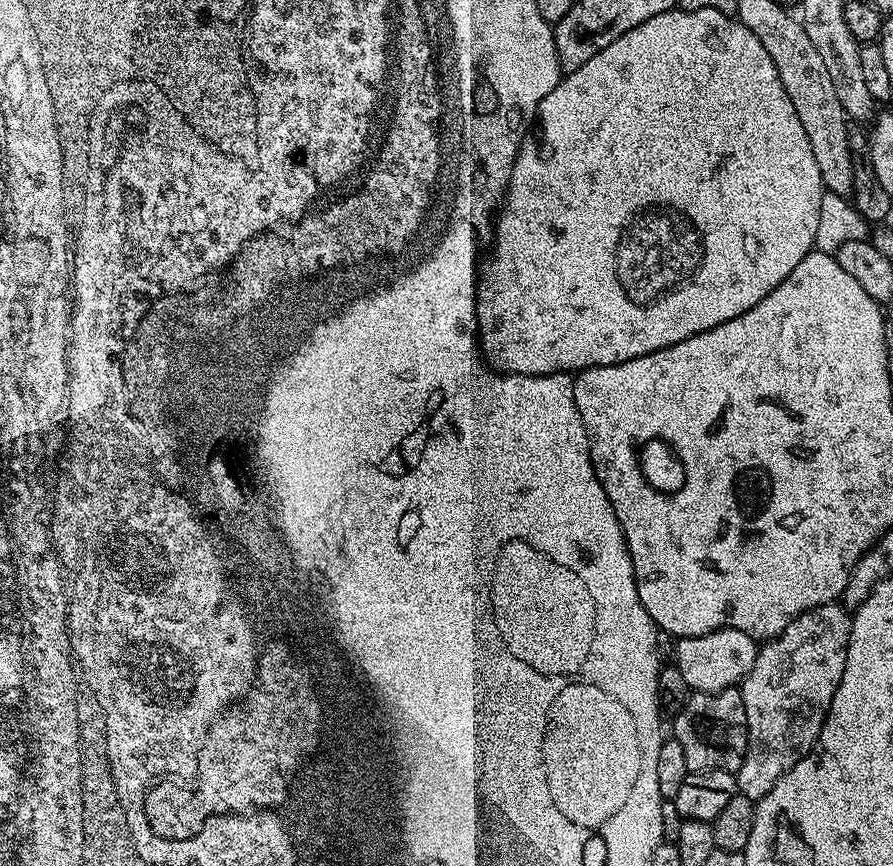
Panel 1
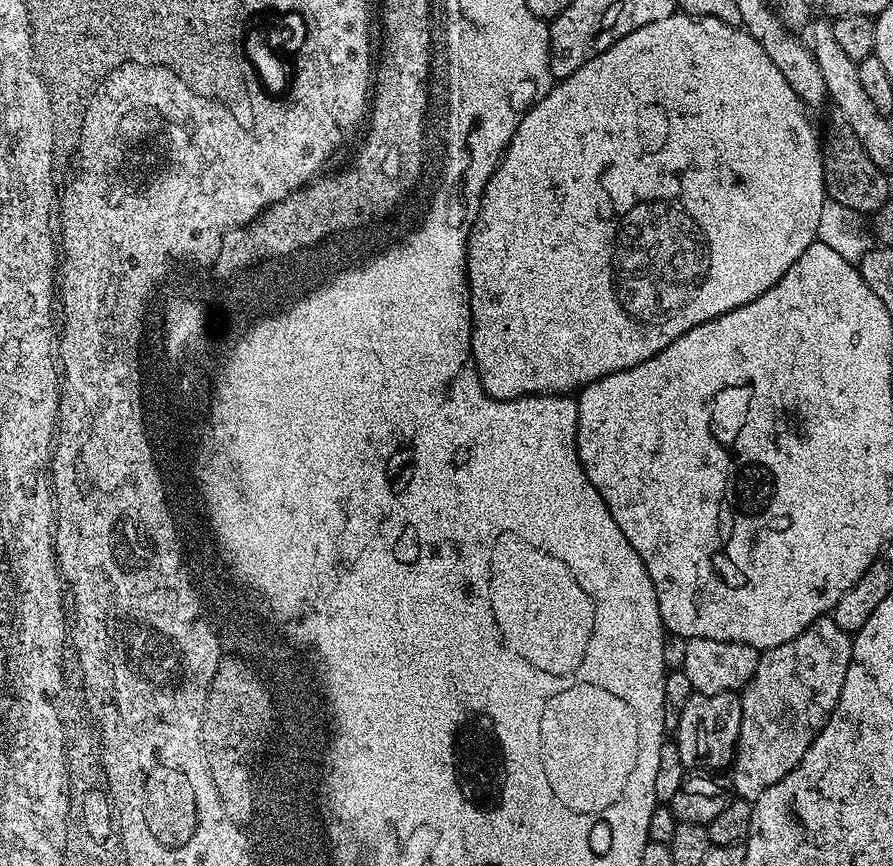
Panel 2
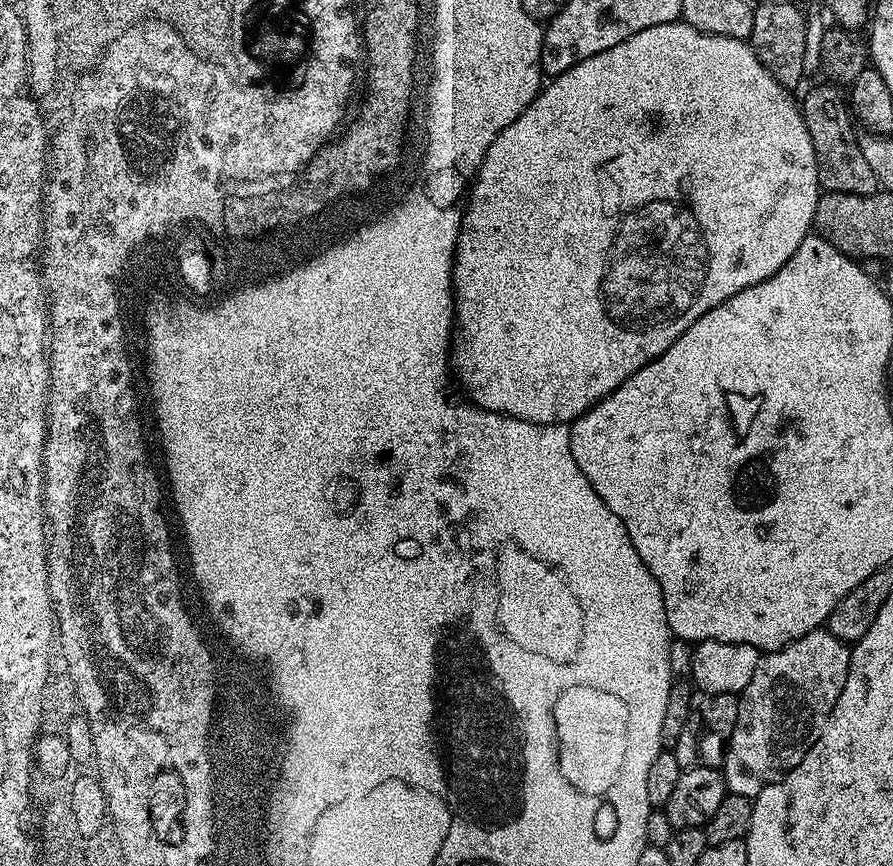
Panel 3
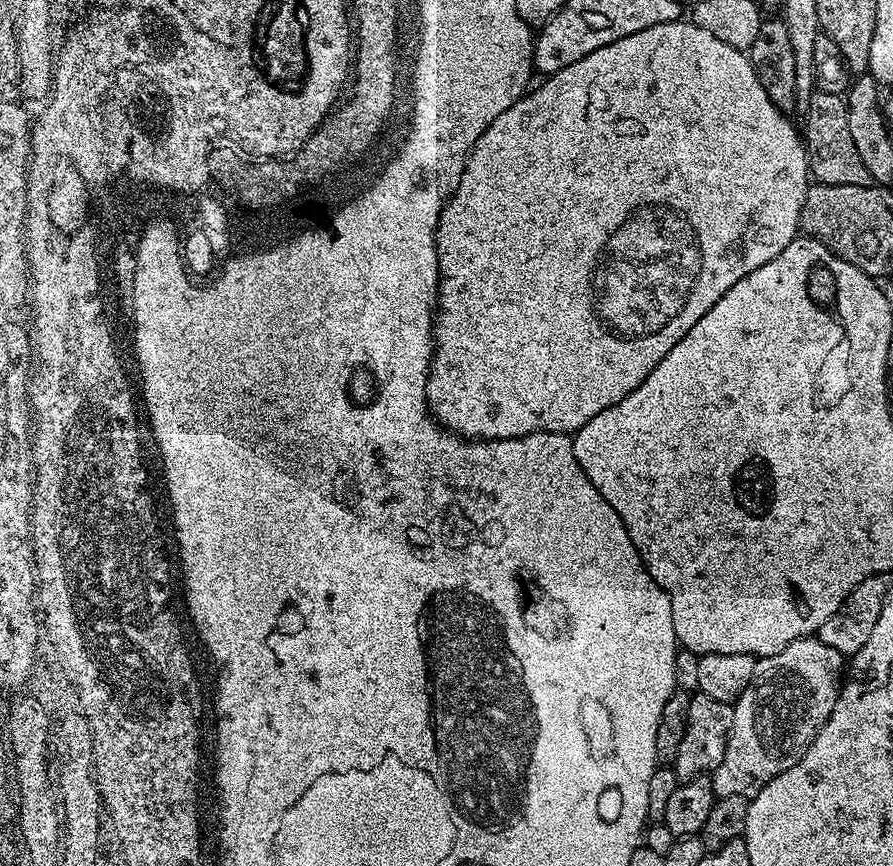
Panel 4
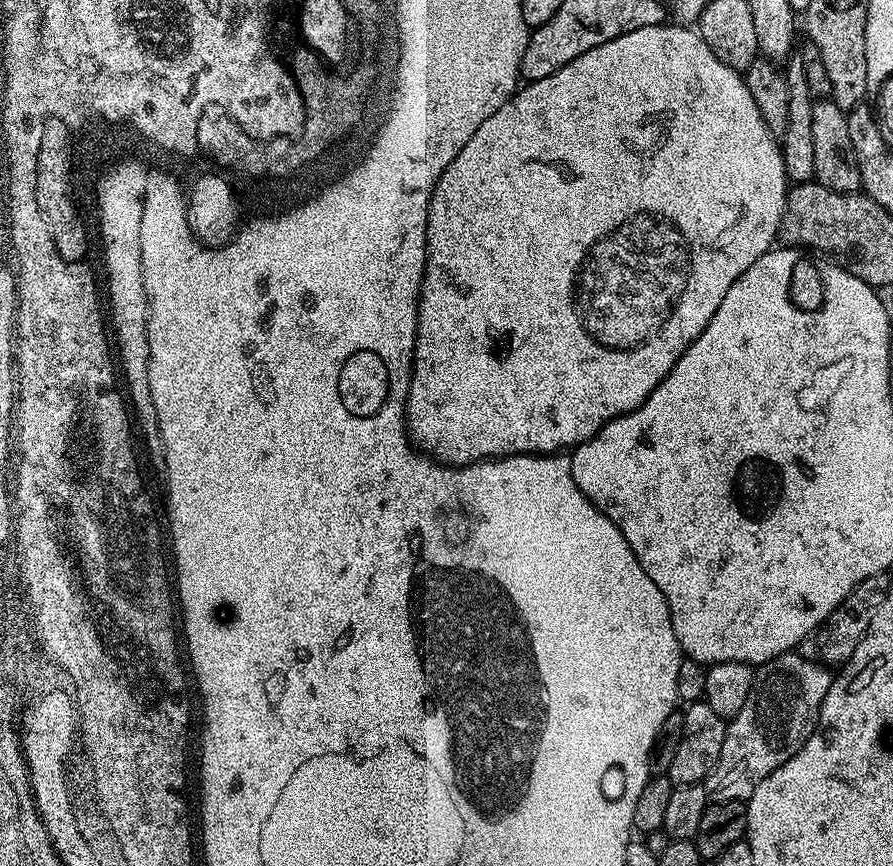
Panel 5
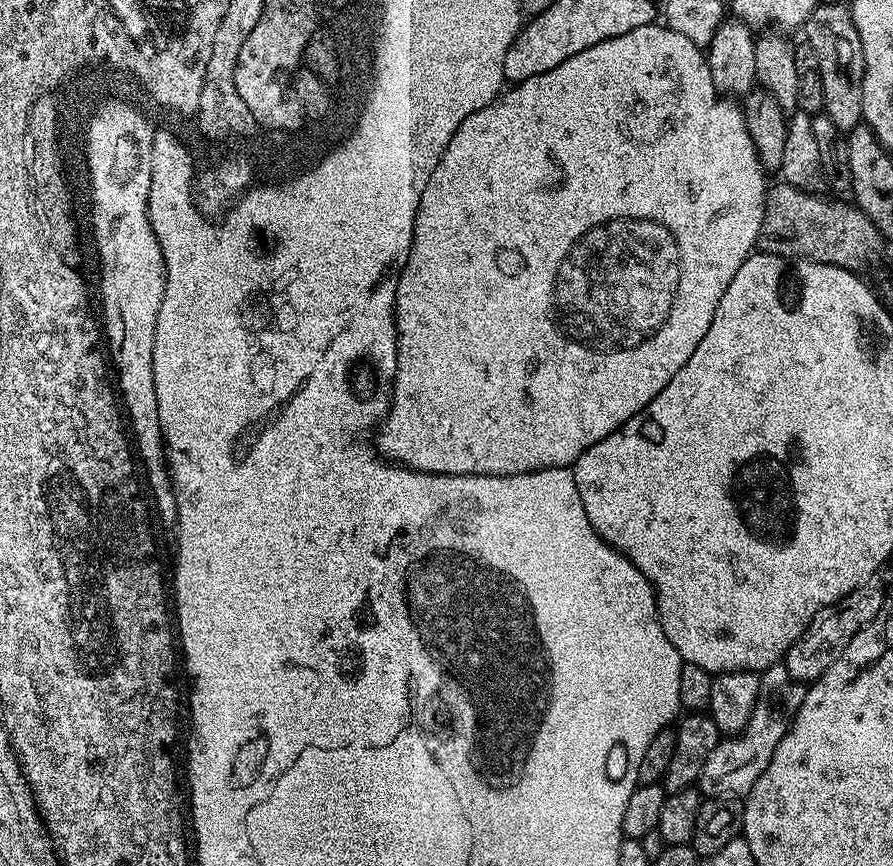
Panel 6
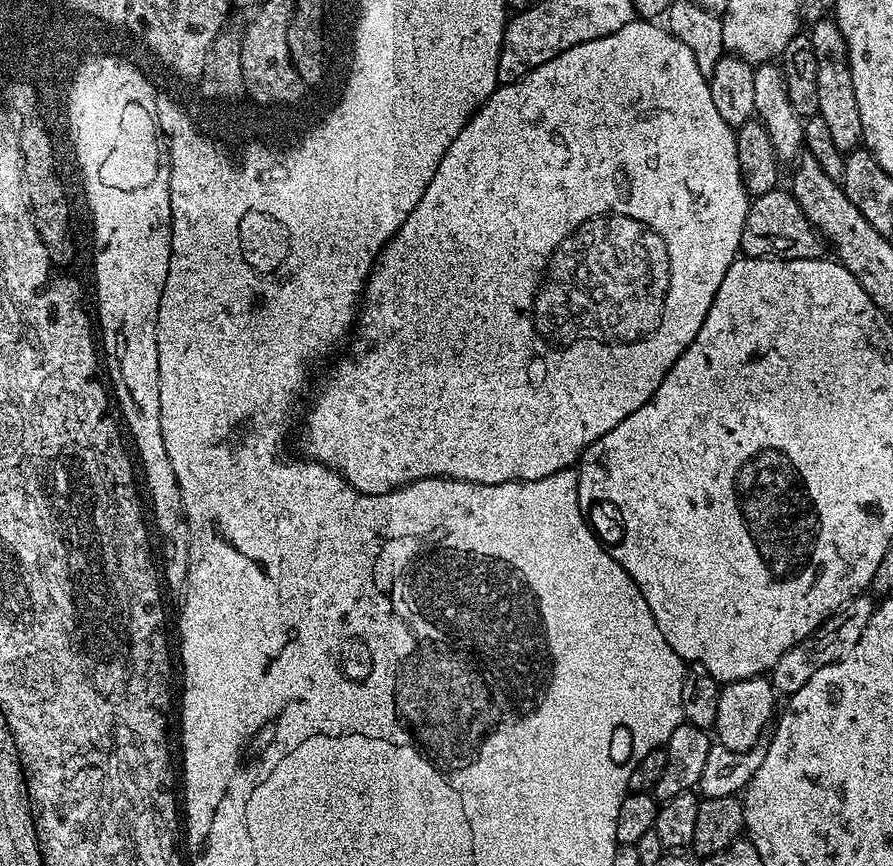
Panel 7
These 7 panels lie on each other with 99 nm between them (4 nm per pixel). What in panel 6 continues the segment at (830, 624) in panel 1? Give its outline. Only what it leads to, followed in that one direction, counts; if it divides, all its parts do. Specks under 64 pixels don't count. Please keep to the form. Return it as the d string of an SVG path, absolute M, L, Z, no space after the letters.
M782 662L764 669L760 676L760 693L750 714L750 722L740 732L721 739L720 744L714 746L714 754L706 758L706 766L702 766L698 787L705 797L747 797L754 782L758 782L762 770L770 766L770 758L774 758L778 742L782 742L792 717L798 714L802 706L805 691L805 685L795 680Z

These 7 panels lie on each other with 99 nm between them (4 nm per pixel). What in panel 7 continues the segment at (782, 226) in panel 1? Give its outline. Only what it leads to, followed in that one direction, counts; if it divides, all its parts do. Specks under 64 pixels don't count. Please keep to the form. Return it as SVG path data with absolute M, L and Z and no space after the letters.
M637 18L637 19L635 19L635 20L631 20L631 21L630 21L630 23L629 23L629 24L627 24L627 25L626 25L626 26L622 26L622 30L618 30L618 31L617 31L617 32L615 32L615 33L614 33L614 34L606 34L606 38L594 38L594 39L593 39L593 40L591 40L591 41L590 41L590 42L582 42L582 43L581 43L581 44L579 44L579 45L578 45L578 46L570 46L570 50L566 50L566 51L565 51L565 52L563 52L563 53L562 53L562 54L558 54L558 55L557 55L557 56L555 56L555 57L554 57L554 58L550 58L550 62L542 62L542 66L538 66L538 67L537 67L537 68L535 68L535 69L534 69L534 70L530 70L530 71L529 71L529 72L527 72L527 73L526 73L526 74L525 74L525 76L523 76L523 78L522 78L522 79L521 79L521 80L509 80L509 81L507 81L507 82L504 82L504 83L501 83L501 84L500 84L500 85L499 85L499 87L497 87L497 89L496 89L496 91L494 91L494 92L492 92L492 93L491 93L491 94L489 94L489 95L488 95L488 100L487 100L487 101L486 101L486 103L484 103L484 104L481 104L481 105L480 105L480 107L479 107L479 108L477 108L477 109L476 109L476 111L475 111L475 112L473 112L473 114L472 114L472 116L471 116L471 117L470 117L470 118L469 118L469 120L468 120L468 122L467 122L467 124L465 124L465 125L464 125L464 129L463 129L463 130L462 130L462 131L460 131L460 133L458 133L458 135L456 135L456 137L455 137L455 138L454 138L454 142L450 142L450 146L449 146L449 147L448 147L448 149L447 149L447 150L446 150L446 154L445 154L445 155L444 155L444 157L443 157L443 158L442 158L442 162L441 162L441 163L440 163L440 165L439 165L439 166L438 166L438 170L434 170L434 174L433 174L433 175L432 175L432 176L430 176L430 177L427 177L427 180L426 180L426 183L425 183L425 184L428 184L428 185L426 185L426 186L425 186L425 188L422 188L422 191L421 191L421 192L420 192L420 197L419 197L419 198L418 198L418 206L414 206L414 210L410 210L410 214L409 214L409 215L408 215L408 217L407 217L407 218L406 218L406 222L402 222L402 226L401 226L401 227L400 227L400 228L399 228L399 229L398 229L398 230L397 230L397 231L396 231L396 235L395 235L395 239L396 239L396 240L397 240L397 241L399 241L399 240L425 240L425 242L426 242L426 243L428 243L428 244L476 244L476 248L440 248L440 249L438 249L438 250L437 250L437 252L436 252L436 256L388 256L388 255L389 255L389 254L384 254L384 255L381 255L381 256L380 256L380 257L379 257L379 259L377 259L377 261L376 261L376 263L375 263L375 264L373 264L373 265L372 265L372 271L371 271L371 272L369 272L369 274L368 274L368 282L367 282L367 284L365 284L365 286L364 286L364 291L363 291L363 293L362 293L362 307L361 307L361 308L360 308L360 309L359 309L359 312L358 312L358 323L357 323L357 324L356 324L356 325L355 325L355 328L354 328L354 337L355 337L355 336L356 336L356 340L357 340L357 342L358 342L358 343L360 343L360 344L361 344L361 346L362 346L362 347L364 347L364 348L360 348L360 349L358 349L358 350L357 350L357 352L356 352L356 353L354 353L354 354L353 354L353 356L348 356L348 357L346 357L346 358L345 358L345 360L340 360L340 361L338 361L338 362L337 362L337 364L336 364L336 365L334 365L334 366L333 366L333 368L332 368L332 369L330 369L330 370L329 370L329 372L328 372L328 377L326 377L326 378L325 378L325 380L324 380L324 385L322 385L322 386L321 386L321 388L320 388L320 389L318 389L318 390L317 390L317 392L316 392L316 397L312 397L312 398L311 398L311 400L310 400L310 407L311 407L311 408L320 408L320 440L314 440L314 454L313 454L313 455L312 455L312 457L311 457L311 459L313 459L313 460L317 460L317 461L319 461L319 463L320 463L320 464L324 464L324 465L326 465L326 466L327 466L327 468L333 468L333 470L335 470L335 472L337 472L337 473L338 473L338 474L339 474L339 475L340 475L340 477L342 477L342 479L343 479L343 480L347 480L347 481L349 481L349 482L361 482L361 481L360 481L360 480L392 480L392 481L388 481L388 482L407 482L407 481L410 481L410 480L425 480L425 479L426 479L426 478L430 478L430 477L431 477L431 476L443 476L443 477L444 477L444 479L445 479L445 480L465 480L465 481L466 481L466 482L474 482L474 483L475 483L475 484L501 484L501 483L502 483L502 482L518 482L518 481L519 481L519 480L537 480L537 479L538 479L538 478L546 478L546 474L554 474L554 473L555 473L555 472L557 472L557 471L558 471L558 470L566 470L566 469L567 469L567 468L572 468L572 467L573 467L573 465L575 465L575 464L576 464L576 463L577 463L577 461L579 461L579 459L580 459L580 456L581 456L581 455L582 455L582 454L583 454L583 452L585 452L585 451L586 451L586 450L587 450L587 448L589 448L589 446L591 446L591 444L593 444L593 443L594 443L594 442L598 442L598 438L602 438L602 434L610 434L610 430L614 430L614 426L618 426L618 422L622 422L622 418L630 418L630 414L634 414L634 410L638 410L638 406L642 406L642 405L643 405L643 404L645 404L645 402L646 402L646 401L648 401L648 400L650 400L650 399L652 399L652 396L653 396L653 394L654 394L654 393L655 393L655 392L656 392L656 391L657 391L657 390L658 390L658 386L659 386L659 385L660 385L660 383L661 383L661 382L662 382L662 378L666 378L666 374L667 374L667 373L668 373L668 372L669 372L669 371L670 371L670 369L671 369L671 368L672 368L672 367L673 367L673 366L674 366L674 362L678 362L678 358L679 358L679 357L680 357L680 356L681 356L681 355L682 355L682 354L683 354L683 353L684 353L684 351L685 351L685 350L686 350L686 346L690 346L690 342L694 342L694 338L695 338L695 337L696 337L696 335L697 335L697 334L698 334L698 330L702 330L702 322L706 322L706 314L707 314L707 313L708 313L708 311L709 311L709 310L710 310L710 302L714 302L714 294L718 294L718 286L722 286L722 278L726 278L726 270L730 270L730 266L731 266L731 265L732 265L732 263L734 263L734 261L735 261L735 260L736 260L736 259L737 259L737 258L738 258L738 257L739 257L739 256L740 256L740 255L741 255L741 250L740 250L740 242L741 242L741 240L742 240L742 226L746 226L746 214L747 214L747 213L748 213L748 206L749 206L749 203L750 203L750 197L749 197L749 195L748 195L748 191L747 191L747 190L745 190L745 189L744 189L744 183L743 183L743 182L742 182L742 174L741 174L741 173L740 173L740 167L739 167L739 166L738 166L738 146L737 146L737 145L736 145L736 134L735 134L735 131L734 131L734 129L733 129L733 128L731 128L731 126L730 126L730 125L729 125L729 124L727 124L727 122L725 122L725 121L723 121L723 119L722 119L722 114L718 114L718 109L717 109L717 108L716 108L716 107L714 107L714 98L710 98L710 86L709 86L709 85L708 85L708 76L707 76L707 75L704 75L704 74L703 74L703 73L702 73L702 72L700 72L700 70L699 70L699 68L698 68L698 64L696 64L696 62L695 62L695 60L694 60L694 55L693 55L693 54L691 54L691 52L690 52L690 50L689 50L689 49L688 49L688 48L687 48L687 46L685 46L685 45L684 45L684 44L683 44L683 43L682 43L682 42L680 42L680 41L679 41L679 40L678 40L678 38L676 38L676 37L674 37L674 36L672 36L672 35L671 35L671 33L670 33L670 32L669 32L669 30L668 30L668 28L667 28L667 27L664 27L664 26L661 26L661 28L659 28L659 26L658 26L658 25L656 25L656 24L659 24L659 23L656 23L656 22L649 22L649 21L648 21L648 20L647 20L647 19L644 19L644 18Z

